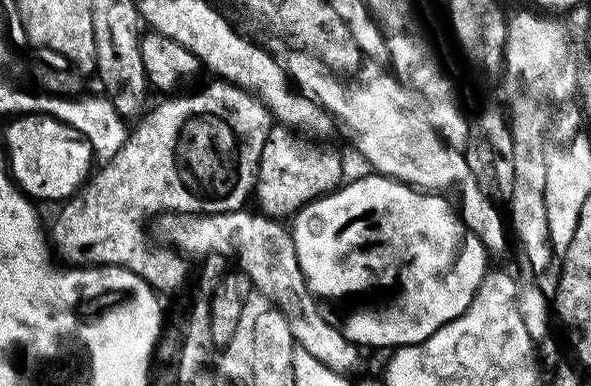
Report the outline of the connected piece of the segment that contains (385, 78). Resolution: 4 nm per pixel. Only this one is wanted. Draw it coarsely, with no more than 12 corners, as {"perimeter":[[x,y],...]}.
{"perimeter":[[311,55],[290,77],[375,172],[424,191],[460,185],[461,220],[489,254],[510,233],[466,164],[397,78],[343,85]]}

